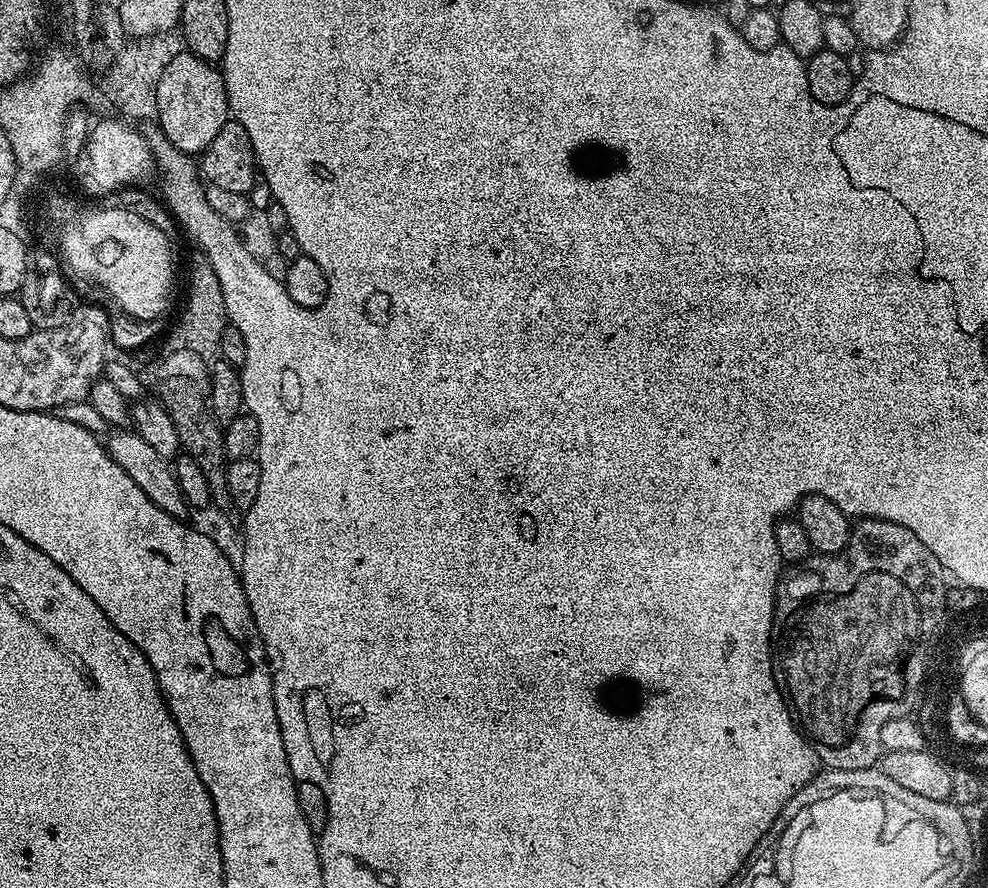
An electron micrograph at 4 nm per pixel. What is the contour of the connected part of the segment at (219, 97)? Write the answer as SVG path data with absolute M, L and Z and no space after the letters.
M180 50L176 57L173 55L169 59L157 82L154 116L160 119L157 120L158 127L175 148L189 154L203 153L204 148L210 146L210 142L214 142L218 130L222 130L224 123L230 119L228 95L221 69L215 63L198 58L193 52Z

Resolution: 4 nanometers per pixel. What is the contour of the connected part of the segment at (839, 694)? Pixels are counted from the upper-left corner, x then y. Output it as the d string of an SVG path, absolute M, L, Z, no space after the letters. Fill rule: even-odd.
M861 519L853 527L852 537L843 552L836 556L820 556L817 561L813 568L808 568L805 572L790 577L789 580L787 577L779 587L776 598L778 620L780 620L780 624L786 624L784 620L792 620L792 614L794 614L796 626L792 630L788 630L790 636L794 636L794 638L782 638L782 640L790 640L790 642L788 644L782 642L784 644L782 650L788 650L788 652L782 652L780 661L774 665L776 681L781 694L784 695L784 700L788 703L797 728L810 741L825 769L862 770L863 768L871 768L882 756L882 726L885 726L886 722L890 722L892 719L911 717L916 712L912 706L912 700L916 700L916 696L912 696L912 692L916 692L916 684L920 684L920 668L913 666L910 670L888 670L888 668L900 658L900 654L916 638L916 634L920 634L922 622L934 622L934 602L941 602L941 587L946 583L946 573L944 567L938 562L938 558L934 558L934 554L930 554L930 550L926 550L926 546L922 546L922 542L918 542L918 538L914 538L914 534L910 534L910 530L906 530L906 526L898 526L894 522L886 522L885 520Z

